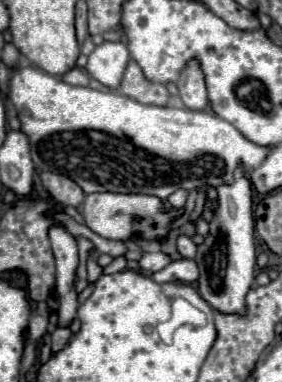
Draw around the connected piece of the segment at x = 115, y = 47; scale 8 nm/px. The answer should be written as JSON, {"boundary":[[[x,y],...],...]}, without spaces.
{"boundary":[[[103,41],[89,55],[87,71],[107,87],[119,87],[129,61],[129,49],[121,41]]]}

